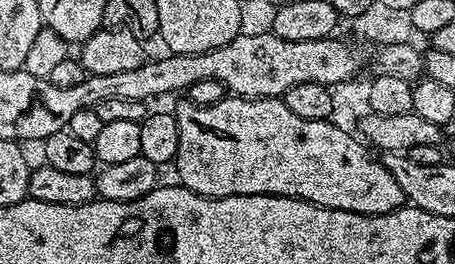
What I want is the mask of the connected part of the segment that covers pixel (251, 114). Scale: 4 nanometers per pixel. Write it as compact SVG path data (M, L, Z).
M226 96L213 106L196 106L193 102L181 101L180 107L174 110L178 120L178 152L174 169L179 185L185 186L195 194L207 198L229 198L235 194L276 194L279 198L301 198L303 202L313 202L316 206L324 206L327 210L345 210L355 214L389 214L405 205L406 199L402 188L398 188L398 180L390 176L379 157L371 158L368 155L369 147L359 137L351 138L340 126L335 126L332 120L302 120L302 116L294 116L290 108L280 98L242 98L239 96Z

